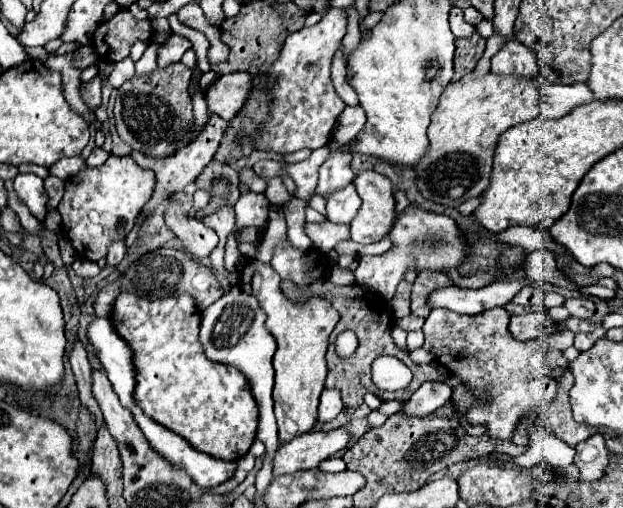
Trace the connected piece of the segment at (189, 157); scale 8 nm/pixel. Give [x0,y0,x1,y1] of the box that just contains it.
[133,115,227,217]

